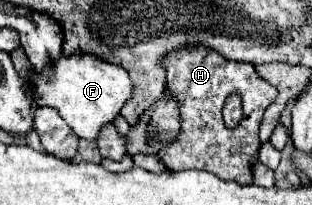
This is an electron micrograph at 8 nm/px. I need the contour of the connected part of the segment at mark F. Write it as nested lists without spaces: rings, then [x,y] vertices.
[[[61,53],[57,61],[49,61],[41,73],[31,79],[31,93],[39,107],[55,107],[67,125],[81,137],[95,141],[105,123],[113,123],[123,103],[131,97],[133,83],[119,65],[101,61],[87,53]]]

